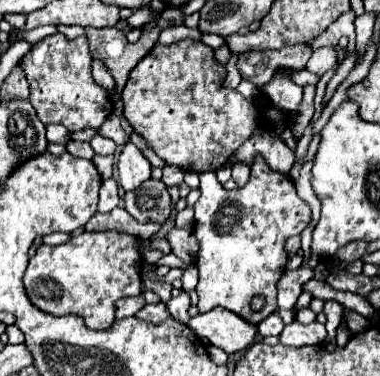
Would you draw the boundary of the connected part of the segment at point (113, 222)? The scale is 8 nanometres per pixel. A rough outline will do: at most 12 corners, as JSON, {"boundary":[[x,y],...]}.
{"boundary":[[126,209],[96,213],[86,231],[116,229],[138,239],[152,239],[158,223],[142,225]]}

